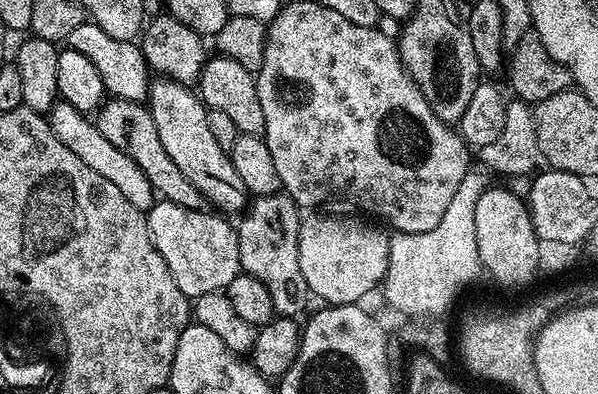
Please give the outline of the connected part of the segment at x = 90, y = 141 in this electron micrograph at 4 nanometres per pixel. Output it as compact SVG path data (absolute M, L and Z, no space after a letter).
M57 99L52 106L50 123L54 134L62 142L62 146L74 150L74 154L78 154L78 158L82 158L82 162L86 162L86 166L90 166L90 170L102 174L102 178L106 178L106 182L114 182L114 186L118 186L118 190L122 190L122 194L126 194L126 198L132 205L141 210L152 207L154 193L146 174L142 174L142 170L138 170L138 166L129 156L122 154L122 150L118 150L118 146L110 146L110 142L106 142L106 138L102 138L95 123L85 113L70 106L70 102Z

